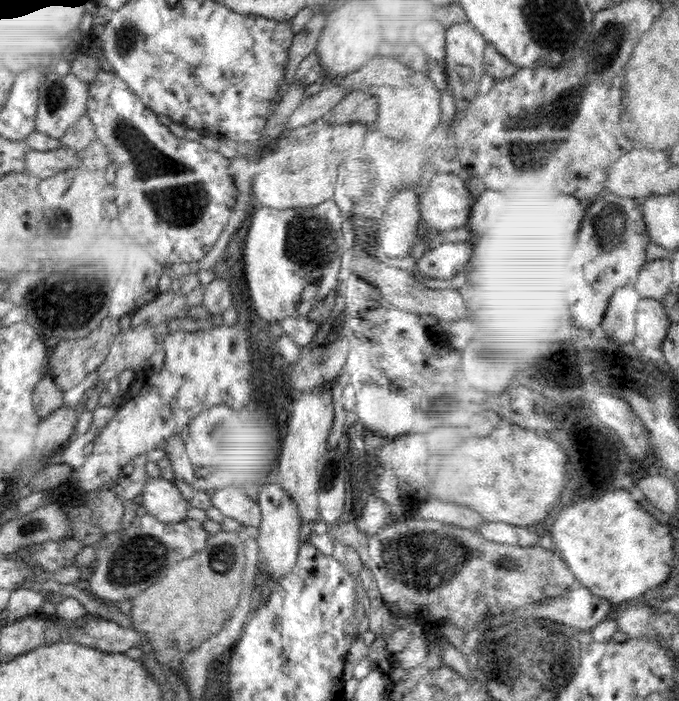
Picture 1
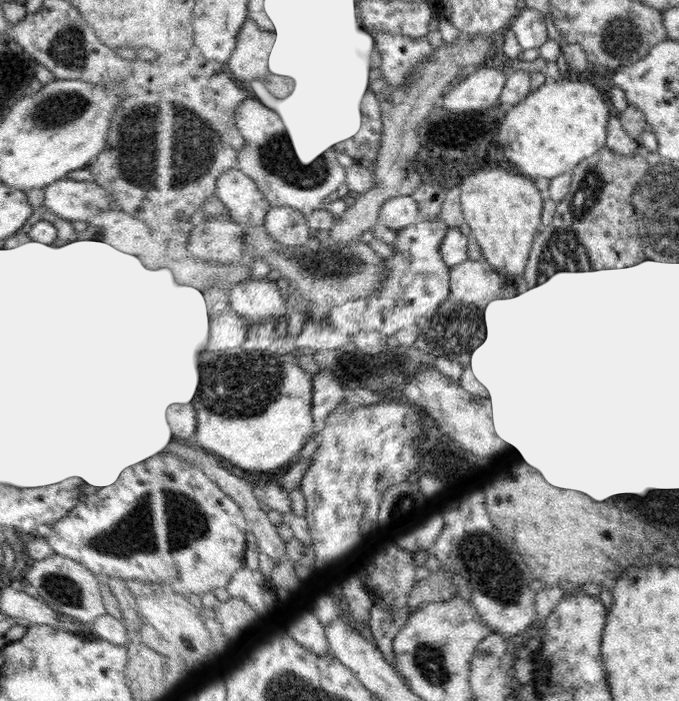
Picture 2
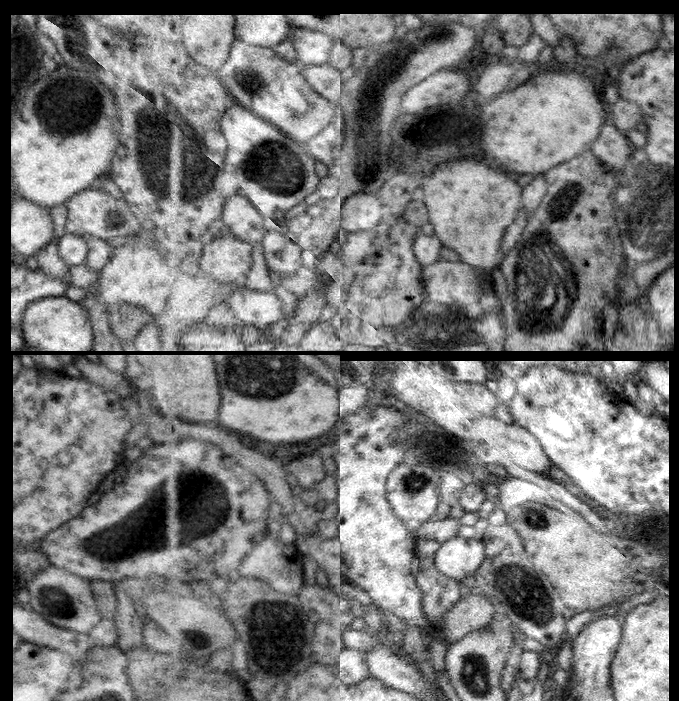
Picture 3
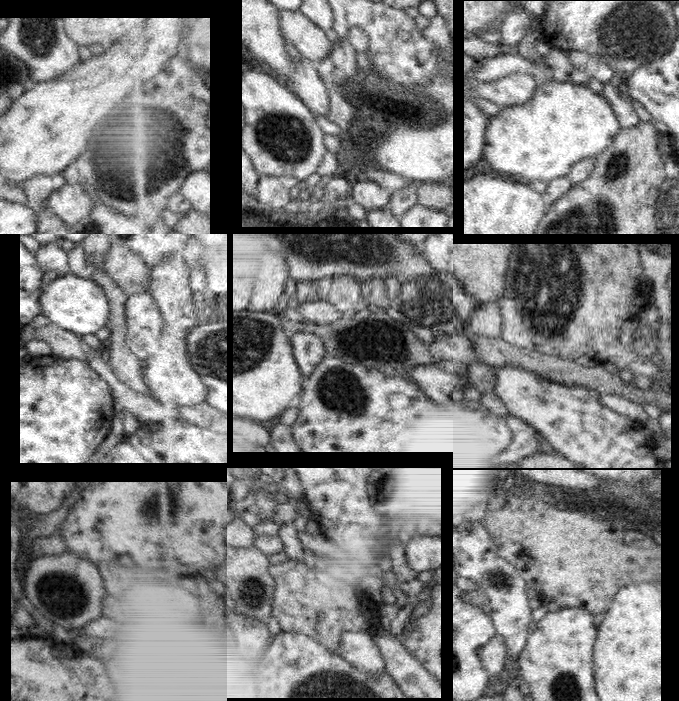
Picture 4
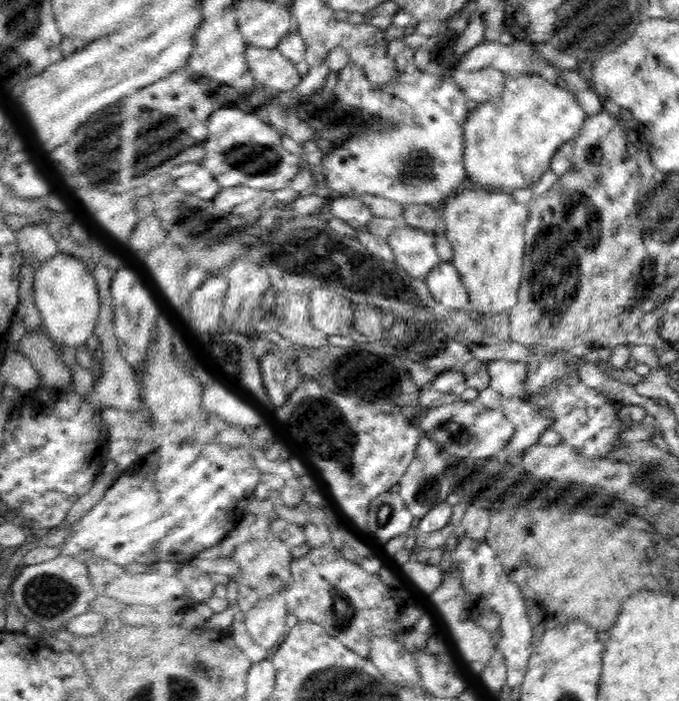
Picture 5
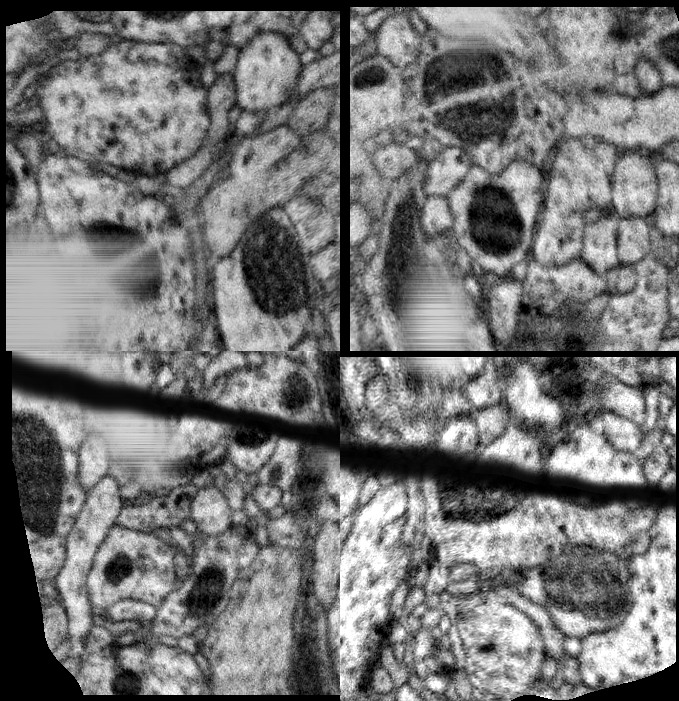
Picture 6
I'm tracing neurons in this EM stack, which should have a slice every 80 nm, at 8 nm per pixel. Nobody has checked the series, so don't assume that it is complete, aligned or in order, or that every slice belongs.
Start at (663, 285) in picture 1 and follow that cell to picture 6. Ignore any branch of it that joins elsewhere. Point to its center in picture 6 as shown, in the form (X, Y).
(632, 241)

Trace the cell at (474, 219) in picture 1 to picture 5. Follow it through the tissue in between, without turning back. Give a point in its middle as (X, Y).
(192, 176)

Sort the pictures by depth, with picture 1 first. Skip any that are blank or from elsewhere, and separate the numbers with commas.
1, 3, 2, 6, 4, 5

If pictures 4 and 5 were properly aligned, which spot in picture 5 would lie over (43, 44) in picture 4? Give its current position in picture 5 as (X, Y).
(28, 40)

